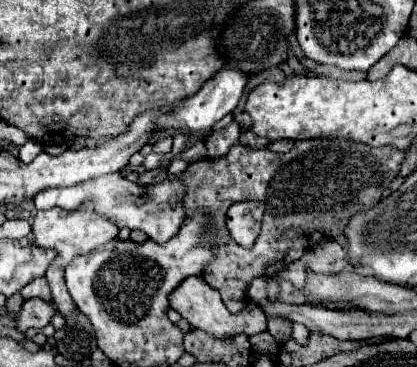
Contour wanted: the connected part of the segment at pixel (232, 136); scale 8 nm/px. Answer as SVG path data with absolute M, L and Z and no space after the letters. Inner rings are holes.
M234 121L230 125L226 125L224 129L212 131L204 141L206 149L208 149L208 157L210 159L224 159L228 155L230 147L234 143L238 143L238 137L240 137L240 125Z

